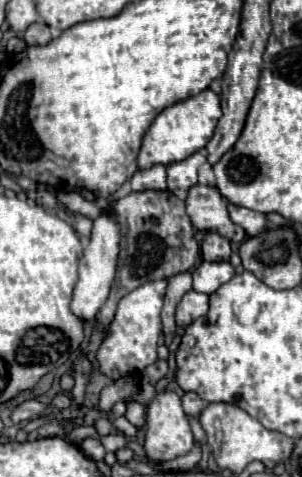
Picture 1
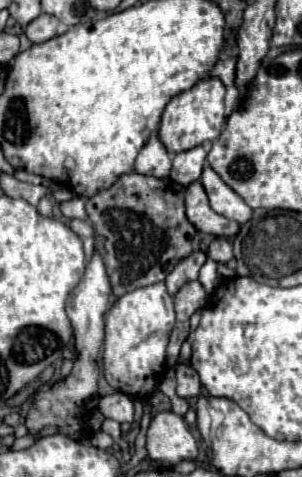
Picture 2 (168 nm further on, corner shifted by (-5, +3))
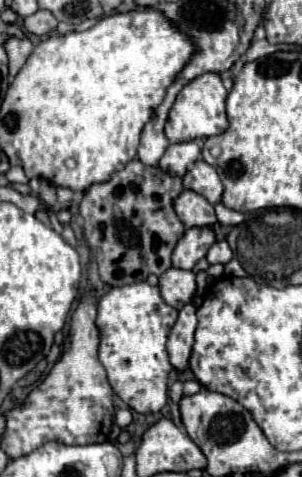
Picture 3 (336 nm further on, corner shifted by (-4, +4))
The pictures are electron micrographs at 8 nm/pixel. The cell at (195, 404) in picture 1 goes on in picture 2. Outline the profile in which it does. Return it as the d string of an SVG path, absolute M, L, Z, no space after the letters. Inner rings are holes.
M176 365L174 369L176 369L176 379L178 379L178 387L176 387L178 397L184 397L184 399L198 397L200 395L198 373L190 365Z

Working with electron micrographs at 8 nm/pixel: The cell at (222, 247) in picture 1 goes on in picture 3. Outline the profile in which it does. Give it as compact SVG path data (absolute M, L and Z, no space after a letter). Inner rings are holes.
M227 240L215 242L215 244L209 248L209 252L207 252L209 264L227 264L227 262L231 260L231 256L233 256L233 252L231 252Z

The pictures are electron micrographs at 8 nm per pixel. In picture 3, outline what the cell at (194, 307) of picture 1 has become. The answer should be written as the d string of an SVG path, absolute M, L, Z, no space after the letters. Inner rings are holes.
M167 268L159 276L159 290L161 290L161 298L169 306L183 308L193 298L193 292L195 292L195 274L189 272L189 270Z

